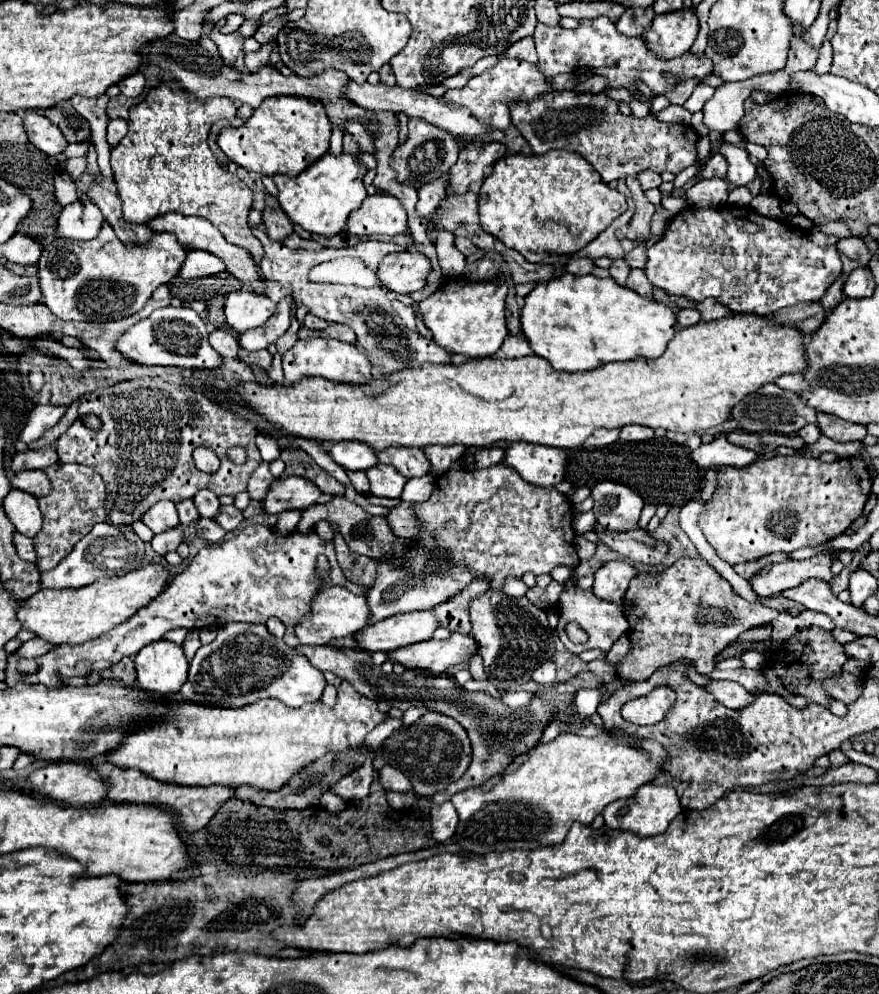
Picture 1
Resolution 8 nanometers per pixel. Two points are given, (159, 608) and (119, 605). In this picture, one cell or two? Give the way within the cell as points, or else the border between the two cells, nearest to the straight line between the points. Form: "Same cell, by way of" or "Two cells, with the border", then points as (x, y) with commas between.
Two cells, with the border (97, 638), (105, 635), (114, 627), (128, 622), (140, 609), (149, 606), (154, 599), (157, 599), (164, 592), (164, 589), (169, 585), (170, 579)

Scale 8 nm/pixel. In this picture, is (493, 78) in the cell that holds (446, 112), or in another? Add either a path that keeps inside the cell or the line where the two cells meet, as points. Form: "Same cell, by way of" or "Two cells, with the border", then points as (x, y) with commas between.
Two cells, with the border (443, 96), (448, 103), (467, 107), (472, 112), (472, 115), (476, 116), (476, 119), (485, 123), (487, 133), (479, 136), (476, 141)

